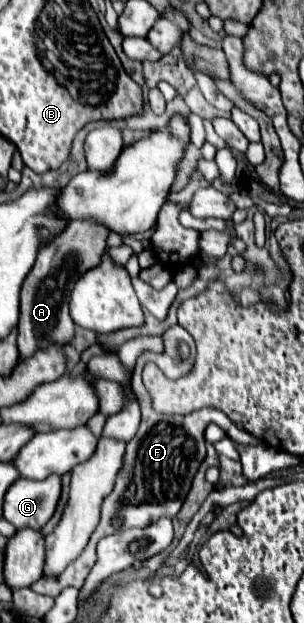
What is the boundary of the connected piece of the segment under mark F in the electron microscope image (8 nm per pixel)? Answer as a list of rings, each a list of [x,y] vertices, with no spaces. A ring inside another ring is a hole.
[[[174,324],[170,326],[164,334],[162,334],[162,342],[164,342],[164,352],[162,354],[155,354],[154,352],[142,352],[136,360],[136,370],[134,370],[134,378],[132,378],[132,384],[134,384],[134,392],[140,400],[140,406],[142,406],[142,424],[136,432],[136,436],[126,444],[126,454],[124,454],[124,464],[118,472],[118,478],[116,478],[116,484],[112,488],[112,492],[104,498],[102,502],[102,516],[100,516],[100,524],[98,528],[94,530],[94,534],[90,536],[90,542],[88,546],[84,548],[84,552],[54,580],[54,578],[46,578],[42,576],[34,586],[32,590],[38,592],[38,594],[46,594],[46,596],[52,596],[56,598],[66,586],[74,586],[74,588],[82,588],[90,568],[94,566],[96,562],[96,542],[102,538],[102,536],[108,536],[108,534],[118,534],[122,530],[128,530],[128,528],[144,528],[144,526],[150,526],[152,522],[158,522],[162,516],[164,518],[174,518],[180,508],[182,508],[182,502],[192,486],[192,480],[194,480],[194,474],[200,466],[200,462],[204,460],[206,456],[206,450],[204,450],[204,430],[210,422],[222,426],[224,430],[228,430],[228,436],[232,440],[236,440],[238,444],[243,445],[258,445],[264,444],[262,439],[259,439],[250,433],[246,432],[242,428],[238,428],[226,414],[222,414],[220,410],[214,410],[214,408],[206,408],[206,410],[196,410],[194,414],[188,414],[188,416],[164,416],[164,414],[158,414],[152,410],[150,406],[150,396],[146,394],[146,388],[142,384],[142,368],[146,362],[186,362],[181,360],[180,354],[178,354],[178,342],[184,340],[190,344],[190,354],[194,352],[194,358],[196,355],[196,344],[193,337],[182,327],[180,324]],[[164,476],[172,476],[172,482],[170,482],[170,488],[164,486]]]

